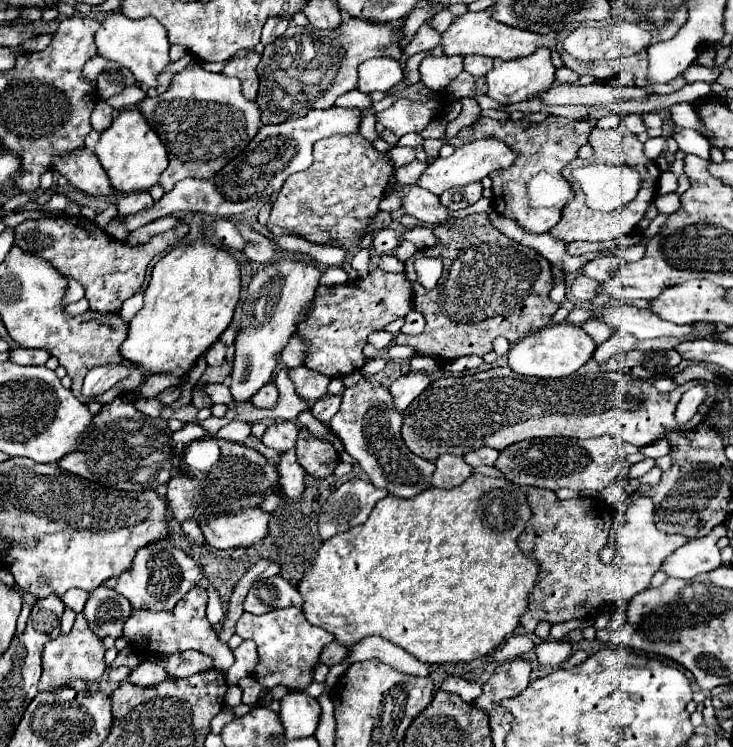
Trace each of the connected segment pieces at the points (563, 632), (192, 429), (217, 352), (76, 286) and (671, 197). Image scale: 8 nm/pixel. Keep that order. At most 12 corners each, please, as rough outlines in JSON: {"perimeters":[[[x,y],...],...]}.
{"perimeters":[[[572,619],[554,624],[550,638],[561,640],[576,628],[582,630],[593,625],[592,620]],[[187,423],[173,433],[175,443],[189,445],[203,439],[203,429],[197,423]],[[217,341],[205,355],[207,365],[221,365],[227,347]],[[67,278],[68,288],[62,307],[77,302],[85,296],[80,283]],[[657,195],[659,213],[671,215],[679,209],[679,195]]]}

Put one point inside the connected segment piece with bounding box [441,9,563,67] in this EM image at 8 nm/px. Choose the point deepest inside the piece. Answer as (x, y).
(479, 33)

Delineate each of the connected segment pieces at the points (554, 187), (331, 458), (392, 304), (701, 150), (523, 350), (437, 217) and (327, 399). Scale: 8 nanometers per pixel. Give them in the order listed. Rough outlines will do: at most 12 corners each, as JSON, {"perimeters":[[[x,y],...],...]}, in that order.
{"perimeters":[[[479,117],[469,139],[499,139],[515,163],[493,171],[495,211],[547,233],[575,197],[561,169],[595,119]],[[299,429],[299,463],[315,479],[331,475],[339,453],[329,441]],[[379,267],[317,289],[297,327],[305,367],[343,377],[371,331],[413,309],[413,283]],[[675,127],[681,151],[709,159],[709,141],[693,129]],[[557,323],[517,341],[509,367],[559,379],[595,351],[577,325]],[[411,185],[401,191],[403,211],[421,223],[447,223],[439,197]],[[325,395],[315,401],[311,413],[321,423],[341,407],[341,395]]]}

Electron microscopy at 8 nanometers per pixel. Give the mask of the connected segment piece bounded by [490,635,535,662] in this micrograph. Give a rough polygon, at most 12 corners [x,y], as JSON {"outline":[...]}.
{"outline":[[511,636],[490,658],[505,662],[529,652],[534,643]]}

